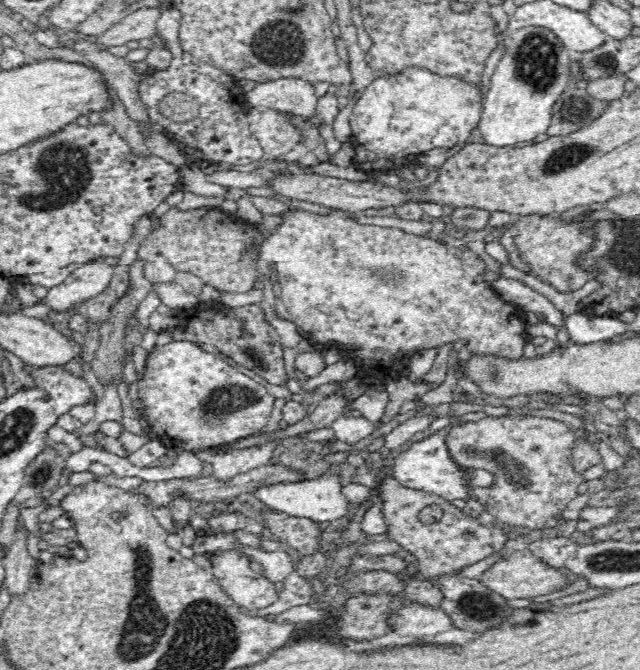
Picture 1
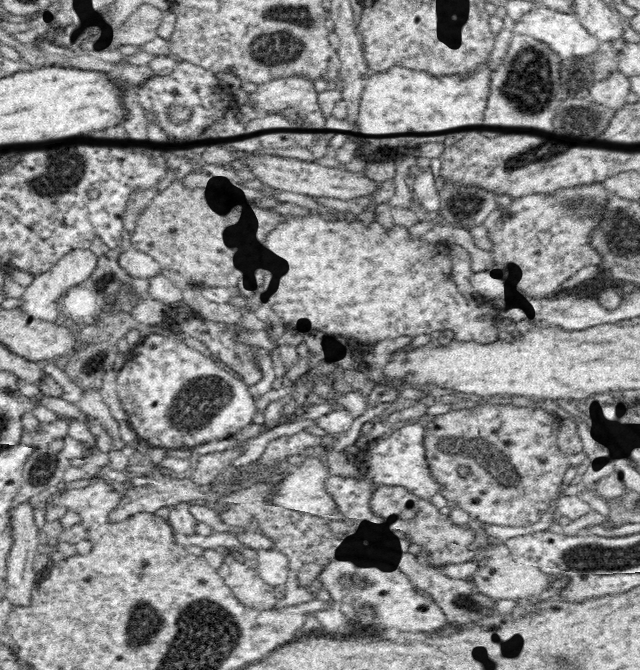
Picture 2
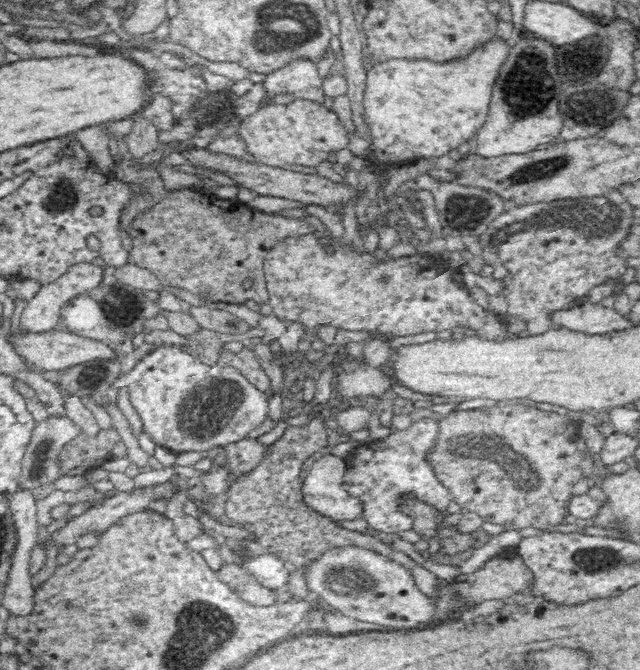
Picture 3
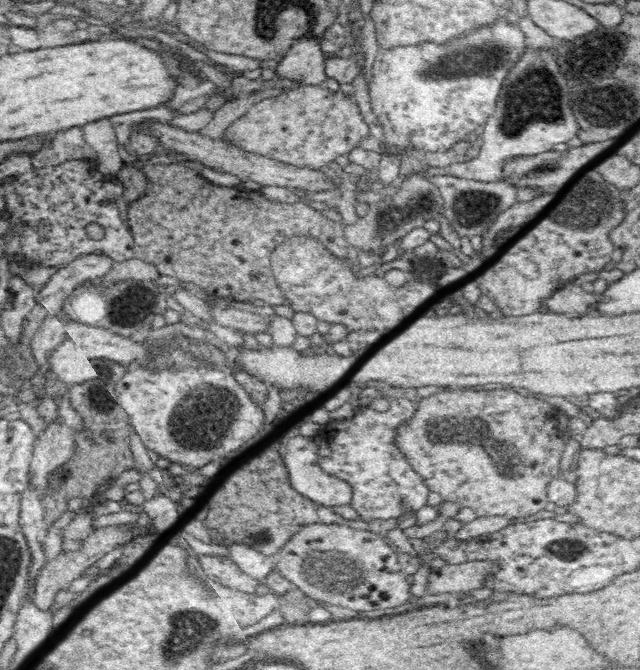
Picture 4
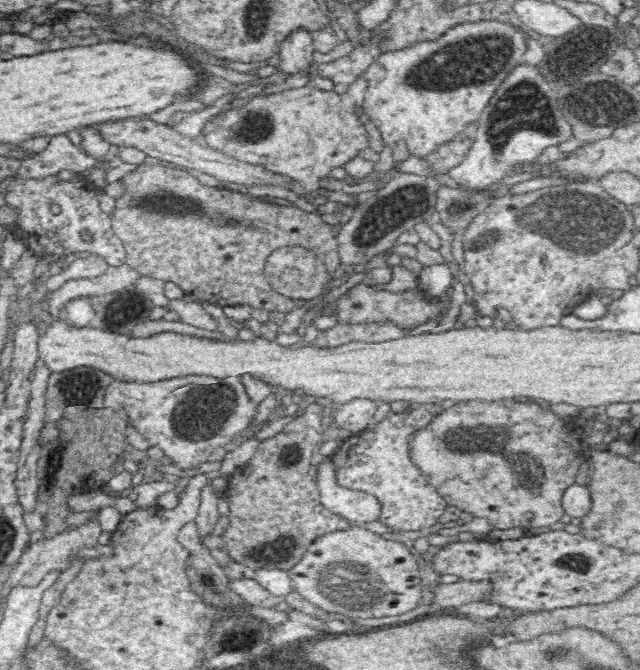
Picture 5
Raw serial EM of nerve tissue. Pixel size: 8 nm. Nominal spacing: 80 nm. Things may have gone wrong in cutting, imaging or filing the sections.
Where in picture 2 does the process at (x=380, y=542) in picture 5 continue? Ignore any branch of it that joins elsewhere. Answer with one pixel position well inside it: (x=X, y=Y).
(x=372, y=583)

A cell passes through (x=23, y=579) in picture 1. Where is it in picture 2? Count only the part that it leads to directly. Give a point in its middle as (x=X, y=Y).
(x=21, y=568)

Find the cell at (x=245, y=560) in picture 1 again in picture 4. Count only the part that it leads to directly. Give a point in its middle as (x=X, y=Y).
(x=224, y=571)

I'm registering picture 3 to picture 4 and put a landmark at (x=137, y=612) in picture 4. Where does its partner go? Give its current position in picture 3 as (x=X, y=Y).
(x=150, y=613)

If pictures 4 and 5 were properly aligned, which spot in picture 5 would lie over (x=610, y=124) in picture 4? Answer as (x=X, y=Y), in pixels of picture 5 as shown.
(x=596, y=123)

